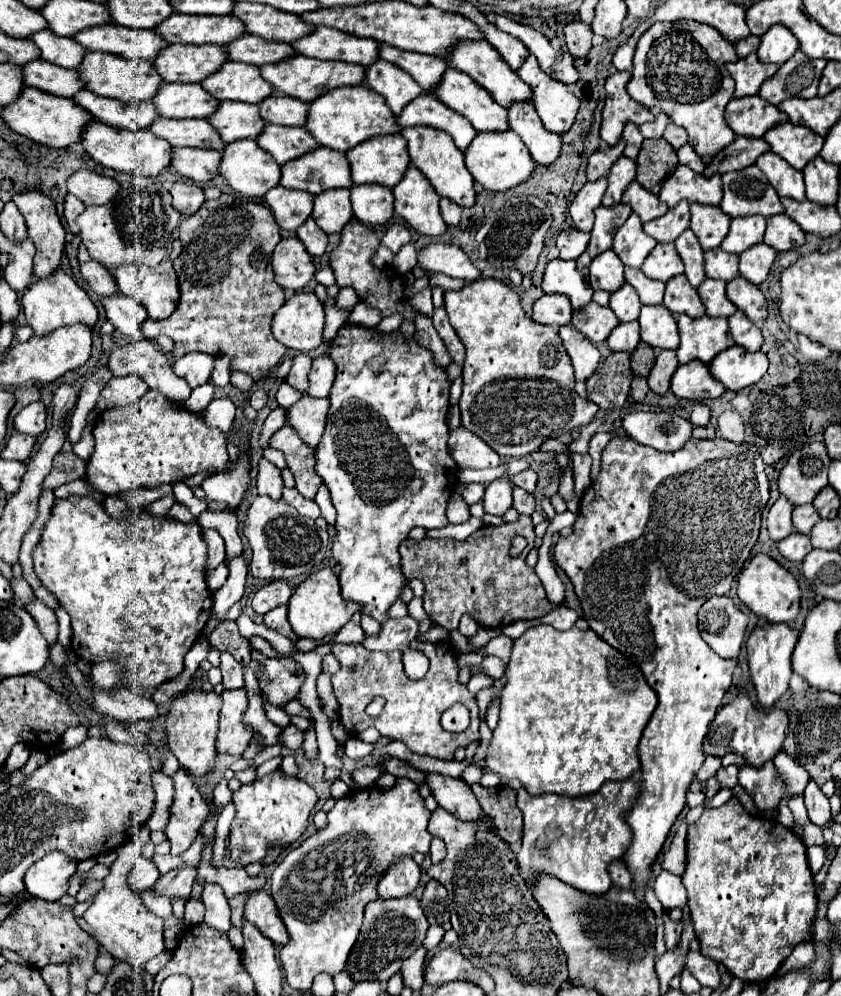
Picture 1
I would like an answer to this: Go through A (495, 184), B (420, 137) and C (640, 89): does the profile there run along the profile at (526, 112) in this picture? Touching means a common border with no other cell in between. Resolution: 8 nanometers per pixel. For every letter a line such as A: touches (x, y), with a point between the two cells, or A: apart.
A: touches (523, 143)
B: apart
C: apart

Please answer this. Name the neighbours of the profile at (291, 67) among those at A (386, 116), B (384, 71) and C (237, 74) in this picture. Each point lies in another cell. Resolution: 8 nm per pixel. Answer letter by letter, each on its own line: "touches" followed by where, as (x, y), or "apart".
A: touches (335, 88)
B: touches (364, 75)
C: touches (266, 80)

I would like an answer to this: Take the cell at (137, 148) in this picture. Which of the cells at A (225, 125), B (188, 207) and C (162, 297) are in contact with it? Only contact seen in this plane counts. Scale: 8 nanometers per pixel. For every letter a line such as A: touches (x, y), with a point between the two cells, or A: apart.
A: apart
B: apart
C: apart

